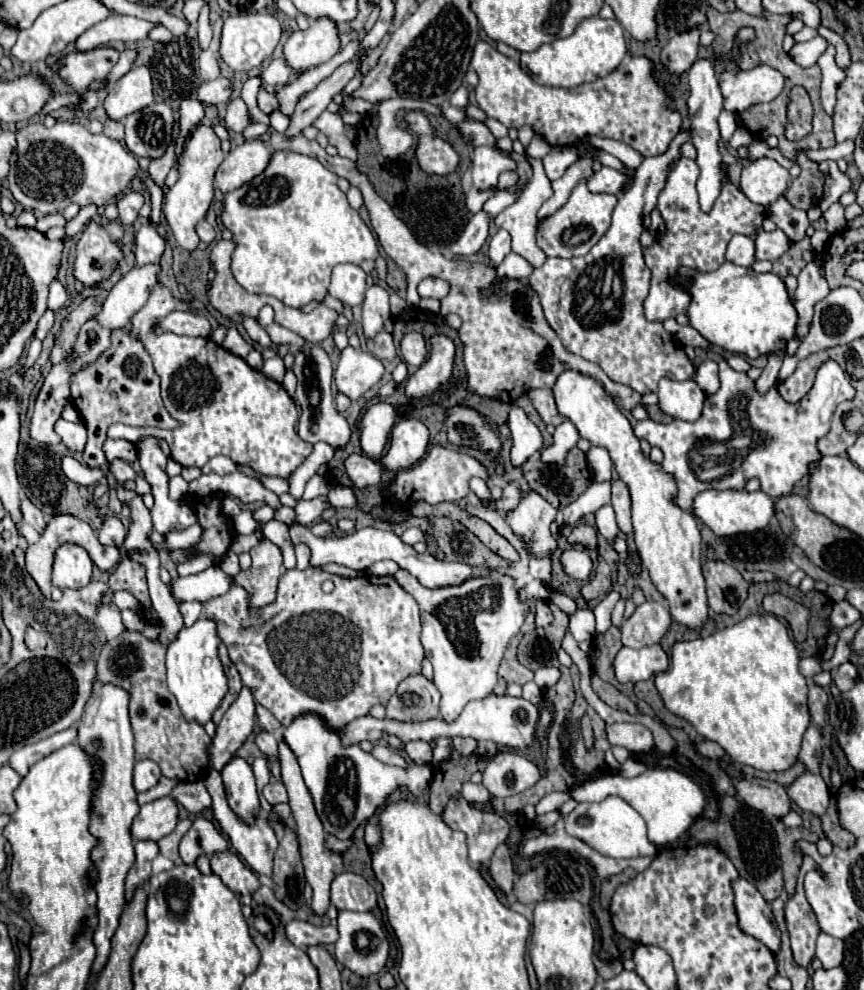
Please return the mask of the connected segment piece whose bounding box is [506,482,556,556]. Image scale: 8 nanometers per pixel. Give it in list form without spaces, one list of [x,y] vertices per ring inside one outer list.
[[[522,482],[526,496],[522,498],[520,506],[506,514],[506,522],[510,528],[528,538],[536,556],[552,554],[556,550],[556,540],[550,534],[550,522],[556,518],[556,508],[548,504],[540,494],[532,492],[526,482]]]

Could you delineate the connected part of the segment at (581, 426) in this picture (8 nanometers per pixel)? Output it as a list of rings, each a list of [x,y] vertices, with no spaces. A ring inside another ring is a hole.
[[[574,370],[562,372],[554,384],[554,396],[558,412],[566,416],[578,428],[580,436],[592,442],[592,446],[608,450],[618,476],[628,484],[632,496],[632,524],[636,546],[642,562],[650,570],[652,582],[670,602],[672,618],[682,626],[702,628],[708,618],[708,604],[700,566],[700,530],[692,512],[682,510],[674,502],[678,488],[672,474],[668,474],[662,464],[656,464],[648,456],[644,456],[640,440],[636,438],[628,418],[590,376]]]

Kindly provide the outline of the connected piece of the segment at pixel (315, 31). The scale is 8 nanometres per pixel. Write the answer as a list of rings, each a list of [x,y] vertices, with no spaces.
[[[312,20],[306,32],[294,32],[284,44],[284,60],[296,72],[306,72],[328,62],[340,48],[336,24],[332,20]]]

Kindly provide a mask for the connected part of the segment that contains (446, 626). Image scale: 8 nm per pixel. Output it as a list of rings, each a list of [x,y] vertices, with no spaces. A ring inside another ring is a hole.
[[[398,570],[394,578],[420,604],[420,640],[426,658],[434,666],[434,686],[442,694],[440,718],[444,722],[454,722],[468,702],[482,700],[492,694],[498,682],[498,668],[508,642],[518,634],[536,600],[522,600],[520,588],[516,588],[514,578],[508,574],[472,576],[458,586],[442,586],[436,590],[424,588],[406,570]],[[482,588],[490,590],[488,596],[476,598],[476,592]]]

